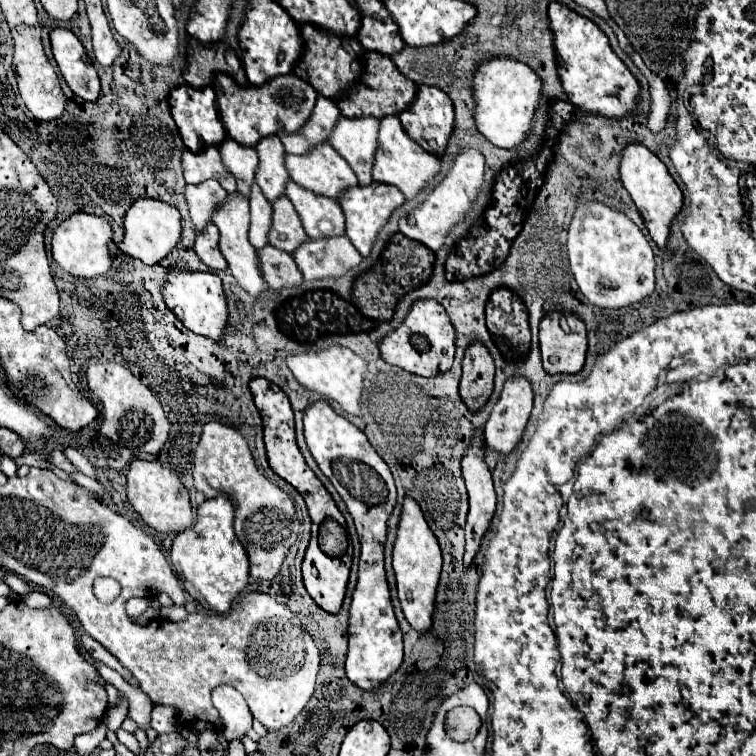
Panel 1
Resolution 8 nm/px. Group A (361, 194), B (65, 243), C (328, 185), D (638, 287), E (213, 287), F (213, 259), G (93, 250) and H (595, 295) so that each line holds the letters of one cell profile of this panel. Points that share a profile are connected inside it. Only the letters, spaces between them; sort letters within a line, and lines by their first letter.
A
B G
C
D H
E
F

